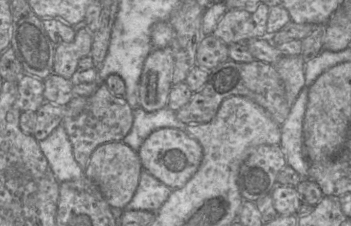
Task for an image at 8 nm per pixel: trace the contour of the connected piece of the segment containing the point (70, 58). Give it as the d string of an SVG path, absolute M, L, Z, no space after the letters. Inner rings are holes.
M81 28L72 42L56 46L53 72L69 80L75 79L79 60L90 56L93 35L87 28Z

